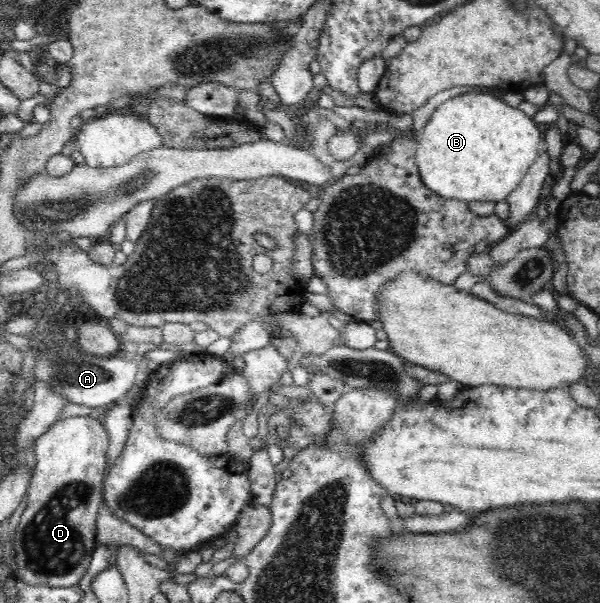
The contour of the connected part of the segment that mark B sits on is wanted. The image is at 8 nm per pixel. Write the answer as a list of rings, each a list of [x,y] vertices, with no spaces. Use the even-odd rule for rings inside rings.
[[[464,93],[449,98],[435,110],[426,126],[416,135],[416,165],[426,188],[444,199],[463,200],[467,203],[502,202],[523,182],[528,169],[536,163],[544,146],[544,138],[540,137],[540,130],[533,118],[492,94]]]

